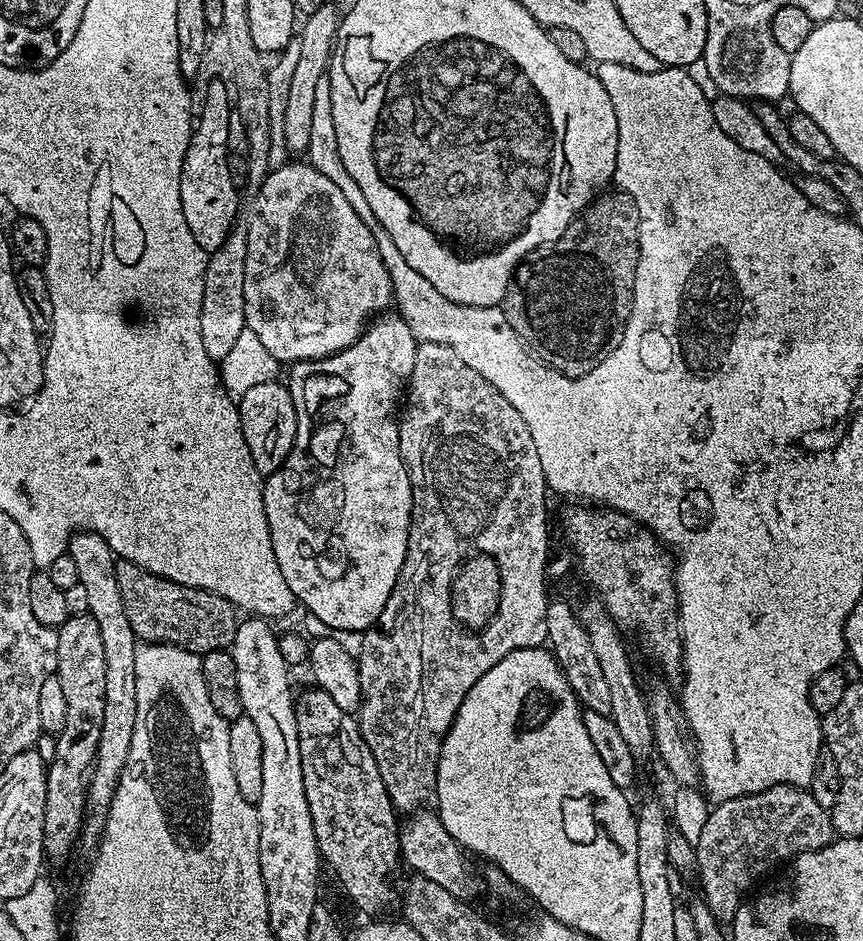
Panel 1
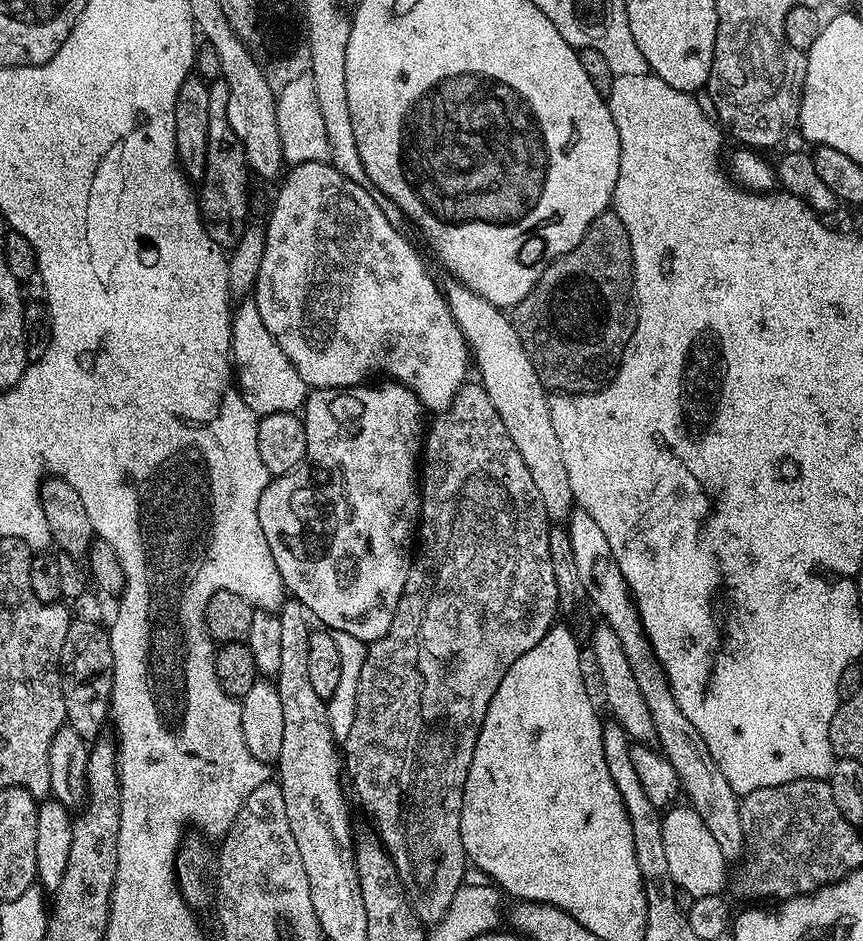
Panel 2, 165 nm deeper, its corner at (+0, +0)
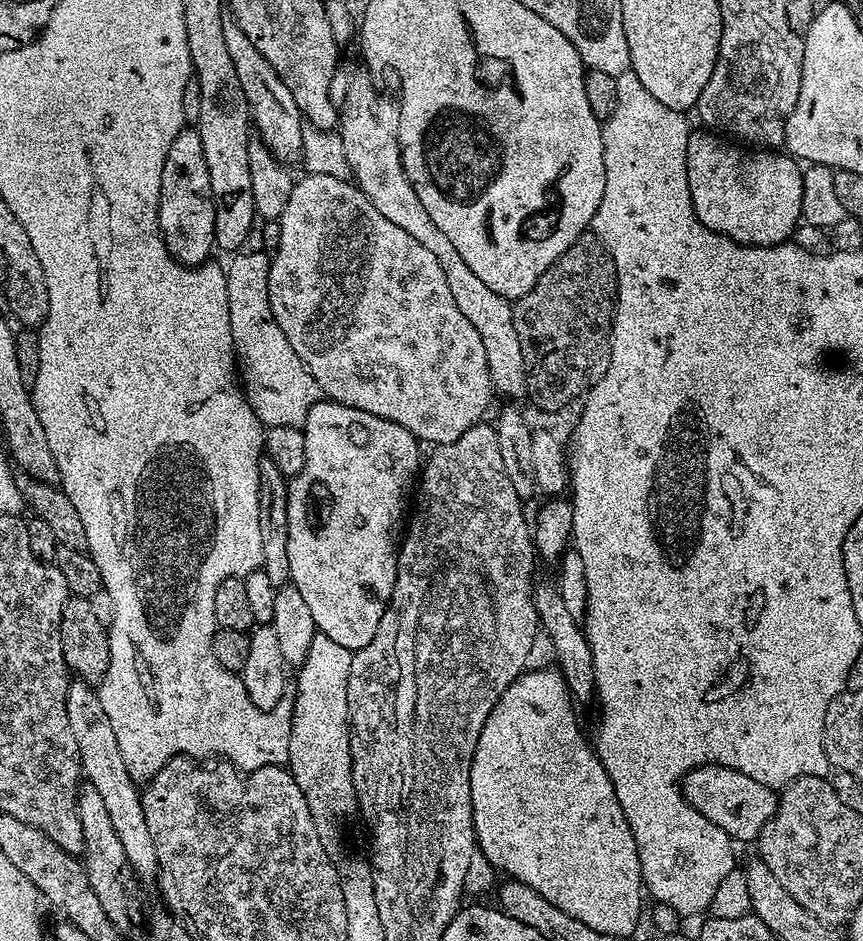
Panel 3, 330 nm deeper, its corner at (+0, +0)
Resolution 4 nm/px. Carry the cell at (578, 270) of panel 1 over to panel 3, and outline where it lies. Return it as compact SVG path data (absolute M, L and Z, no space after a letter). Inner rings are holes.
M585 234L566 250L538 278L529 292L512 304L512 321L518 334L518 346L522 346L524 373L528 376L527 395L540 408L556 412L571 400L579 401L592 387L604 378L610 366L612 351L612 315L616 313L618 285L614 258L595 234Z

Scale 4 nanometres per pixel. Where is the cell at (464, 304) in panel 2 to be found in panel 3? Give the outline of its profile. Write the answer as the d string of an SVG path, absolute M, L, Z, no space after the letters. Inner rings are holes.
M359 63L337 67L330 94L332 103L338 106L338 131L342 138L342 150L346 150L346 162L350 162L352 180L362 194L389 222L394 222L418 246L426 246L434 258L438 258L438 266L442 266L442 274L446 274L446 283L450 285L450 295L462 314L474 324L478 330L478 338L482 338L482 347L486 350L486 366L490 370L490 382L497 393L504 398L524 396L528 387L528 376L524 373L522 346L518 346L518 334L512 321L512 304L502 294L494 294L466 262L462 262L462 254L454 250L450 238L438 230L437 224L426 214L418 194L414 194L414 186L410 186L410 178L402 166L400 157L400 139L396 131L400 125L400 105L395 99L387 100L376 93L372 85L373 77Z

